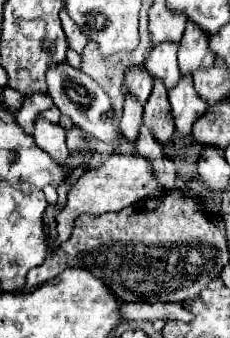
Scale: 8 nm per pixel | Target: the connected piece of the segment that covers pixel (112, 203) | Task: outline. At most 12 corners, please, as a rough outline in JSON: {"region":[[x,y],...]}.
{"region":[[113,154],[71,184],[59,238],[81,214],[119,212],[165,194],[139,154]]}

